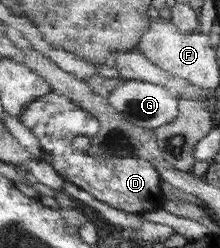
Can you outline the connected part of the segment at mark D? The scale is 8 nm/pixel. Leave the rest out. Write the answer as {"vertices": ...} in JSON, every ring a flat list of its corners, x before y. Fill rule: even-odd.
{"vertices":[[52,91,30,104,19,120,39,139,41,154,60,176,92,194,96,200,126,213,142,214,163,209,166,201,160,188,163,180,152,162,137,156,92,156,72,146,76,136,96,136,102,126,96,116,71,98]]}

